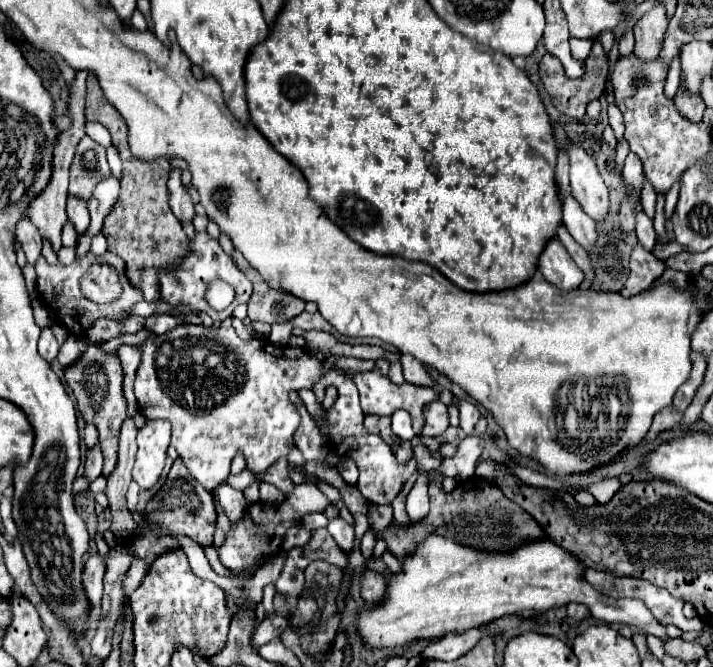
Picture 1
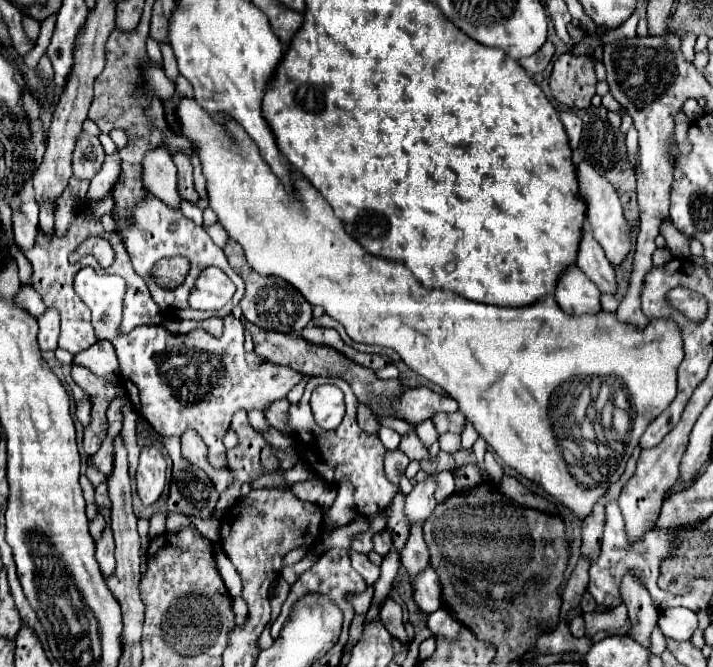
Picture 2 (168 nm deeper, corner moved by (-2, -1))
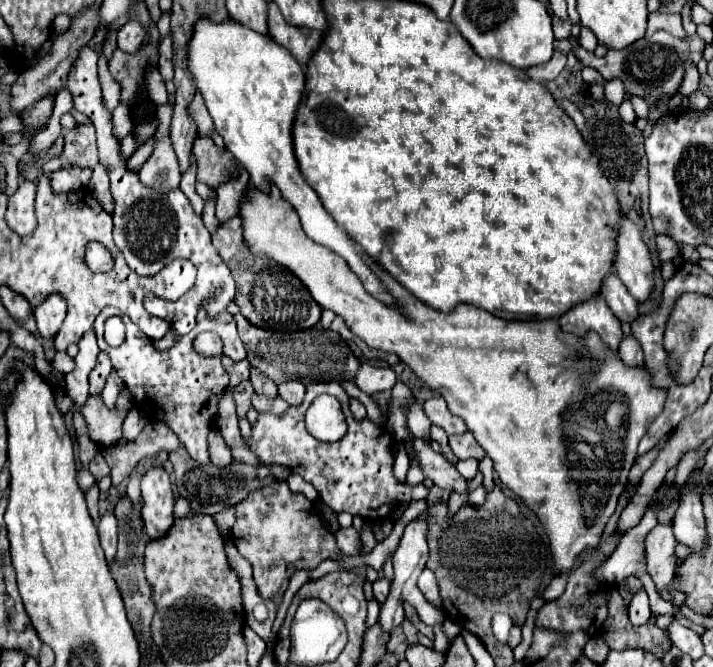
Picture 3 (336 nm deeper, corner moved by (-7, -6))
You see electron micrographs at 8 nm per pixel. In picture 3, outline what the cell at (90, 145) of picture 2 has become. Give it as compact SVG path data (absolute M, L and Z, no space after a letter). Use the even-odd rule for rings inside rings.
M78 124L64 136L64 158L78 168L94 168L98 164L96 130L92 124Z

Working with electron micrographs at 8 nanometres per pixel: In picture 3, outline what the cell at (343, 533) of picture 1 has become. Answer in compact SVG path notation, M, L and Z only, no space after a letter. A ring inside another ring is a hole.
M376 580L374 584L372 584L372 590L374 590L374 598L382 604L384 600L386 600L386 596L388 596L388 590L390 590L390 582L388 580Z

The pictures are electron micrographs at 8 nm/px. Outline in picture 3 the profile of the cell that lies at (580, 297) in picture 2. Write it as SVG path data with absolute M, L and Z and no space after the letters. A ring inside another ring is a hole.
M592 296L582 304L574 304L564 316L560 316L560 326L578 336L584 336L588 330L596 330L604 344L608 344L612 350L618 350L622 338L620 320L600 296Z

